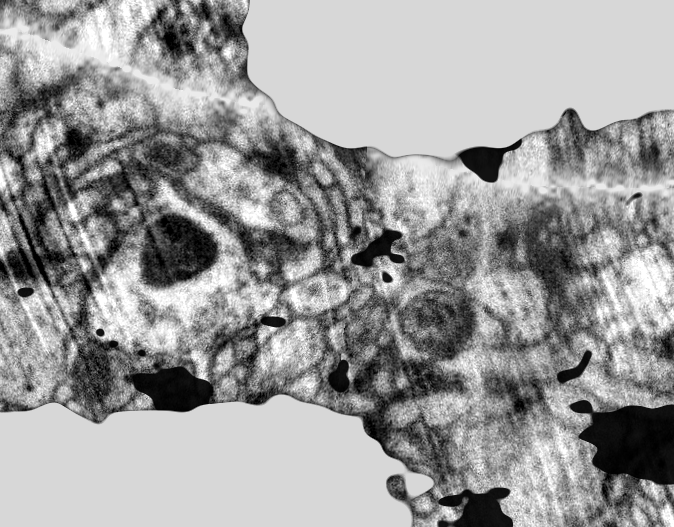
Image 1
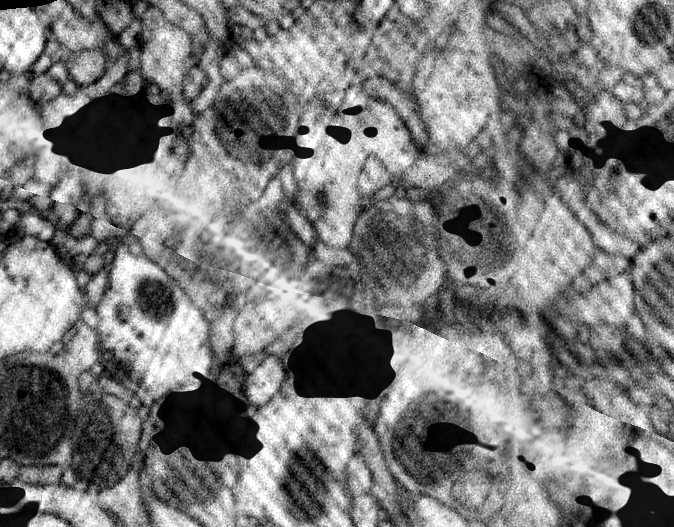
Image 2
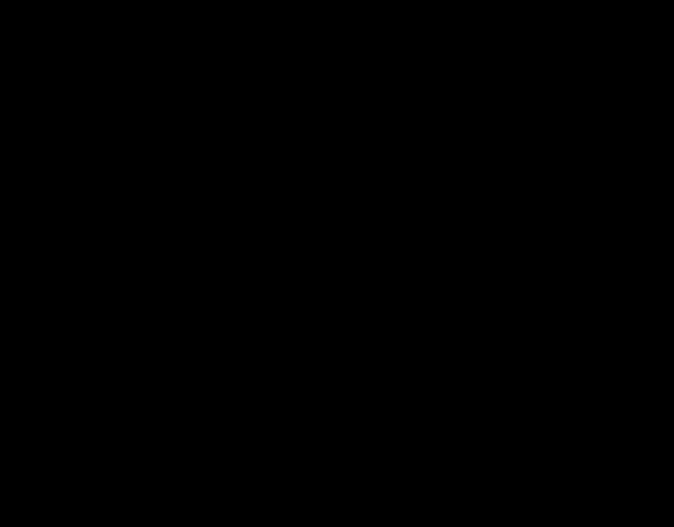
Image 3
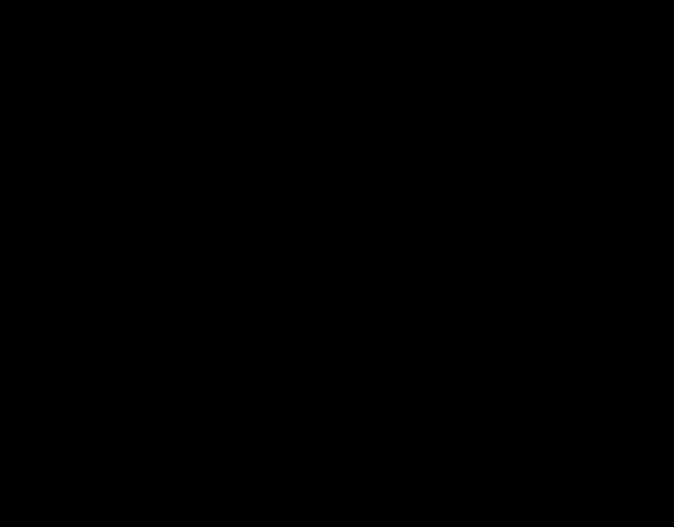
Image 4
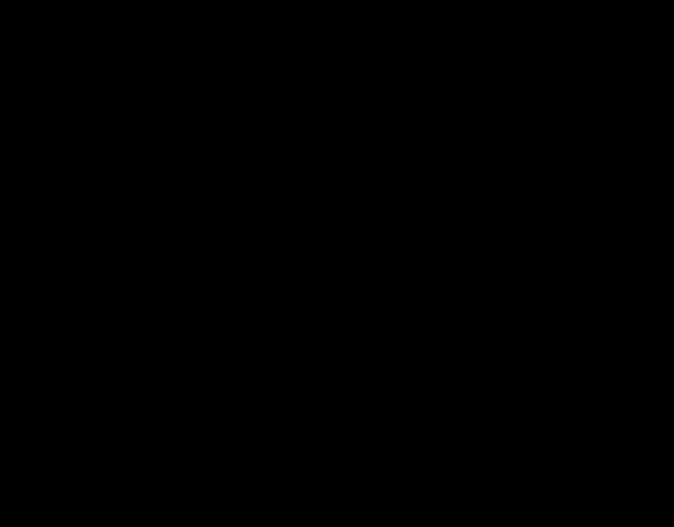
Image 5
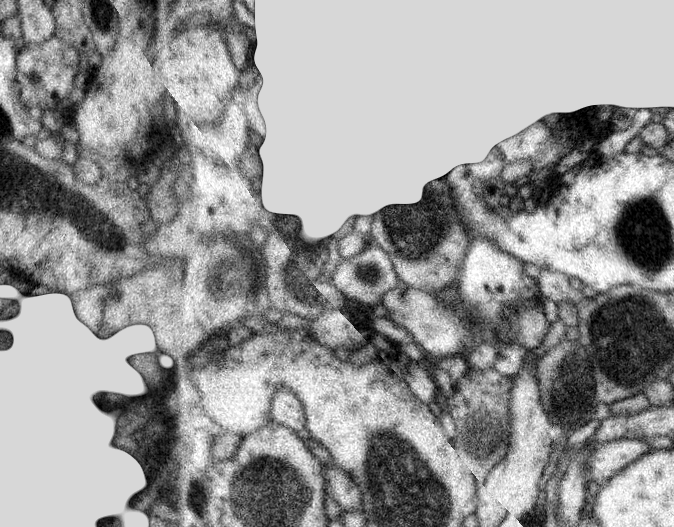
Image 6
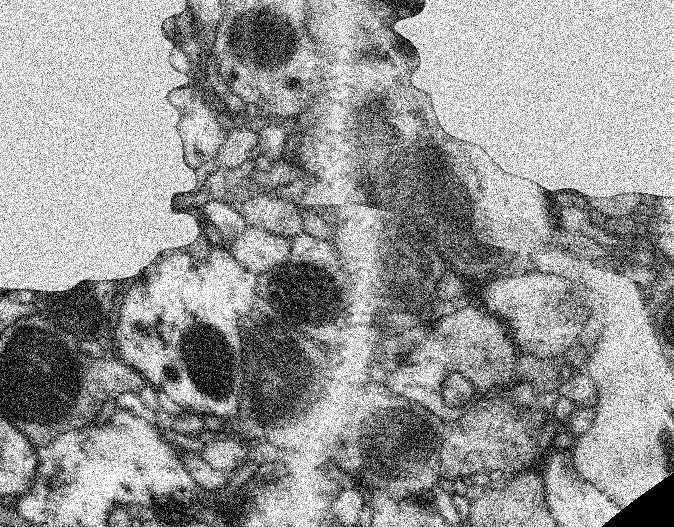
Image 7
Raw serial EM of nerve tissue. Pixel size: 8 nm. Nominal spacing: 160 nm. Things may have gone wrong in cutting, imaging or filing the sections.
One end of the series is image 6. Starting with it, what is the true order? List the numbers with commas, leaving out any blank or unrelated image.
6, 2, 7, 1

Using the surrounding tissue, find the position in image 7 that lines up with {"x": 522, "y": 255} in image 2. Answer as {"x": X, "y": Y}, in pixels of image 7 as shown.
{"x": 445, "y": 143}

